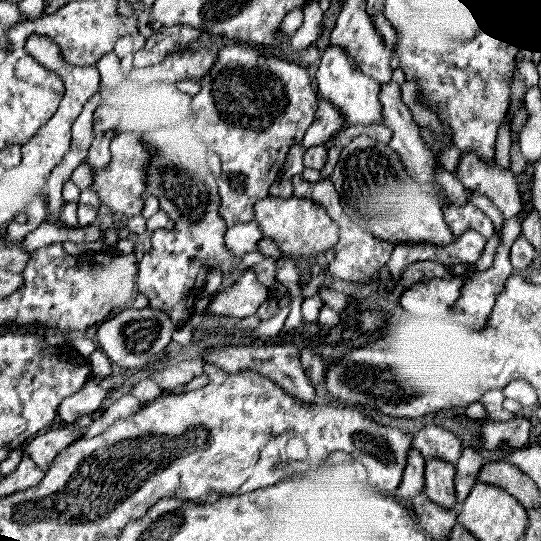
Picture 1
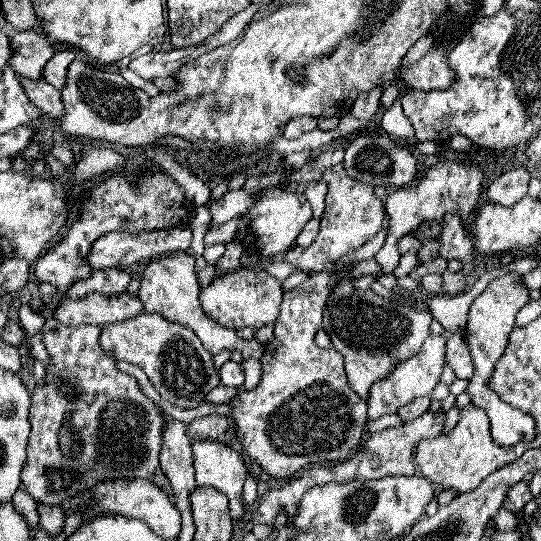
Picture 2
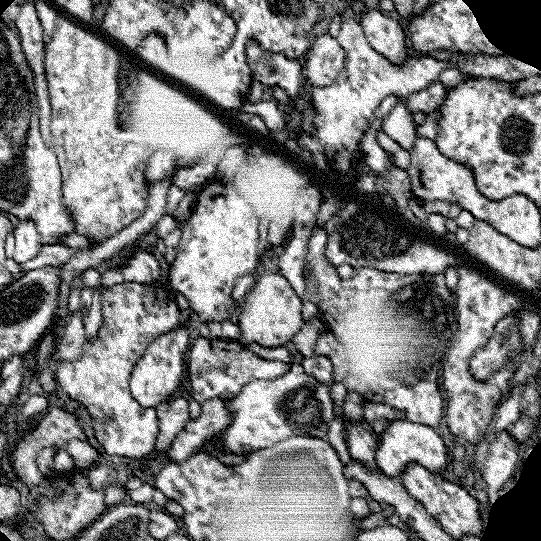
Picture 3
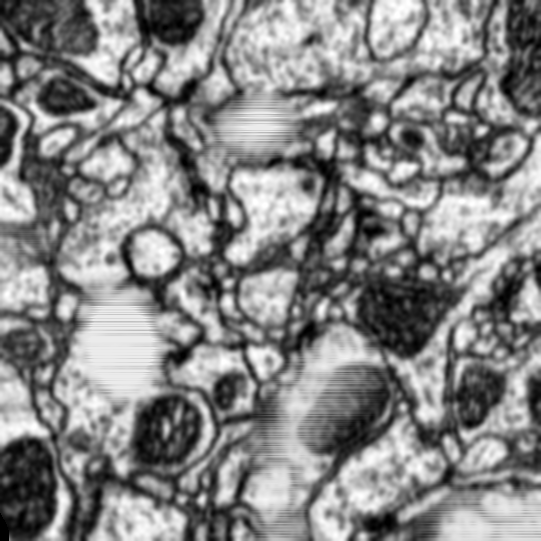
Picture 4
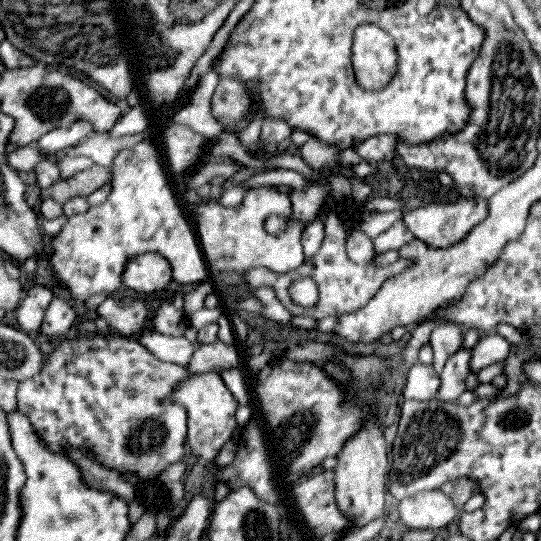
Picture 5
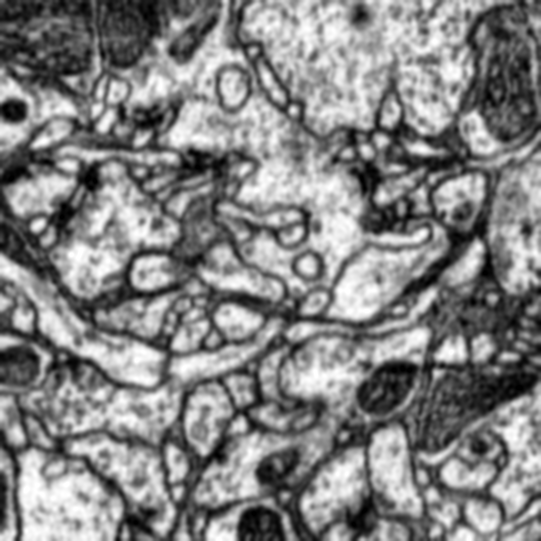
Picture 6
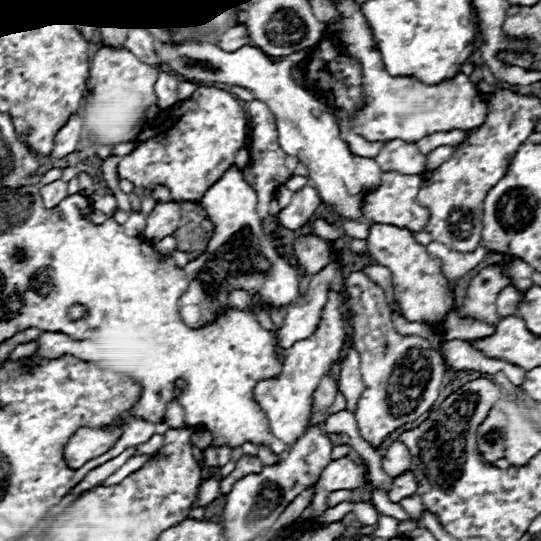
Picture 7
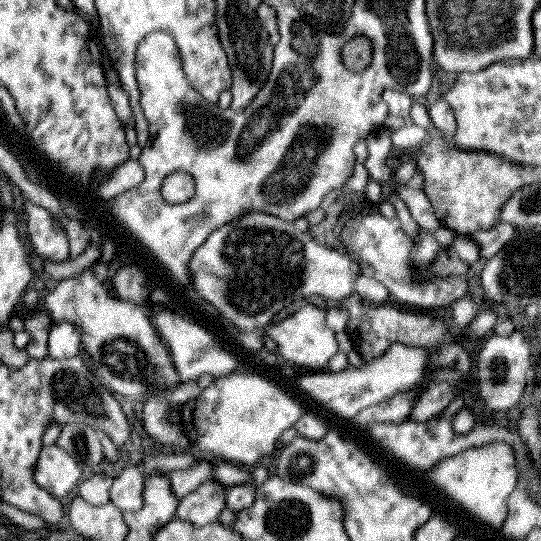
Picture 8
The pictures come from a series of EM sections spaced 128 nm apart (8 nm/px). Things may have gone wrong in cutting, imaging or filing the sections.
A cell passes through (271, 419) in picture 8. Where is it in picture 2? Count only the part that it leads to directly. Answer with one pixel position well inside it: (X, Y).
(232, 374)

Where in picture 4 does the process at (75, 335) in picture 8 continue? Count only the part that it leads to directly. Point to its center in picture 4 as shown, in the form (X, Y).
(466, 333)

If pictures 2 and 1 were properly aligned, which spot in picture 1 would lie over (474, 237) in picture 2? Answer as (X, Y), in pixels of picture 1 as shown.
(52, 240)

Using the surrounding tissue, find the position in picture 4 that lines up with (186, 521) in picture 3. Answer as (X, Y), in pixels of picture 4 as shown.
(63, 372)

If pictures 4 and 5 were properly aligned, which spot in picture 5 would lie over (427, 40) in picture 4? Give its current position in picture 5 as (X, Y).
(404, 89)

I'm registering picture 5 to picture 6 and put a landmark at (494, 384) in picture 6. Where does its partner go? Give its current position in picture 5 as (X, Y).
(476, 421)

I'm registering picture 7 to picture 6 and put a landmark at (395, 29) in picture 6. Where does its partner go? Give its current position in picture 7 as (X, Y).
(68, 484)

